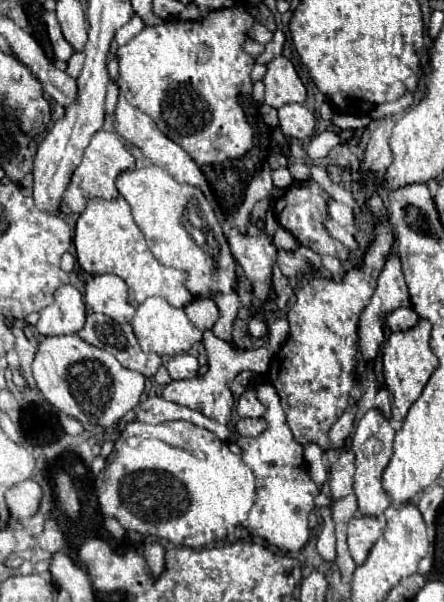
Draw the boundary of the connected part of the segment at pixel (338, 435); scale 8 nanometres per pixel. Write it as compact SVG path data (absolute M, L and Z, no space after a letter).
M345 412L329 430L329 438L333 444L339 444L339 442L345 442L351 434L351 428L353 428L353 416L349 412Z

